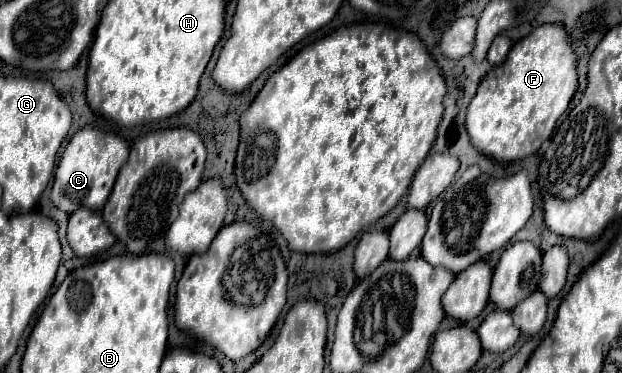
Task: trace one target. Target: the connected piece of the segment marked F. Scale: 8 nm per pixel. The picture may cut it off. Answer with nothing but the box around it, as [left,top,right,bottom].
[466,25,576,165]

